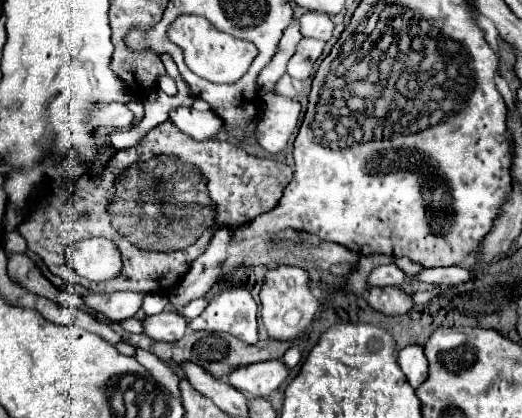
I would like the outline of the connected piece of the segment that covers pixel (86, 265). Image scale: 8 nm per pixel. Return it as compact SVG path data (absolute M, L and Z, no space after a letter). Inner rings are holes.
M105 238L71 244L71 248L67 248L67 262L77 274L89 280L107 280L121 270L121 254L117 246Z

